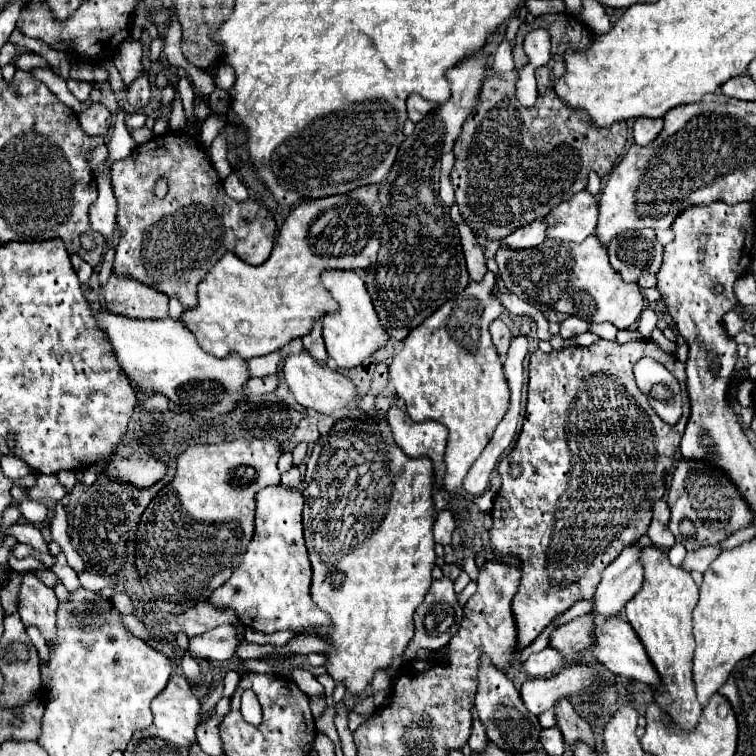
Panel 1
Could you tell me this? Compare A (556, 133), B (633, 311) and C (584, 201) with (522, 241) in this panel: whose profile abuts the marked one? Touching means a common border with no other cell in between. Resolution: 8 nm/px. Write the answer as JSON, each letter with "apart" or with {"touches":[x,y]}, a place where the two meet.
{"A":{"touches":[522,225]},"B":{"touches":[522,249]},"C":{"touches":[545,228]}}

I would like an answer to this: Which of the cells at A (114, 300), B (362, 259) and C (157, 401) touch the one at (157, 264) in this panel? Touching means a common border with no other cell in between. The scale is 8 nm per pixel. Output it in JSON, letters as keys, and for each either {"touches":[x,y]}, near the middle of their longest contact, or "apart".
{"A":{"touches":[135,280]},"B":{"touches":[240,259]},"C":"apart"}

